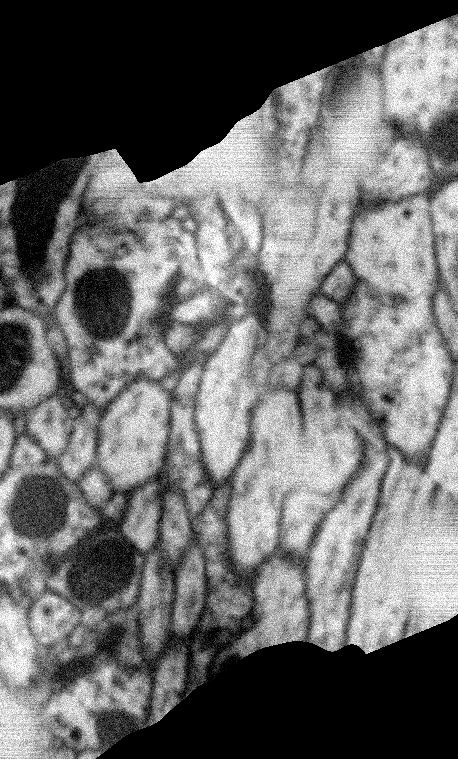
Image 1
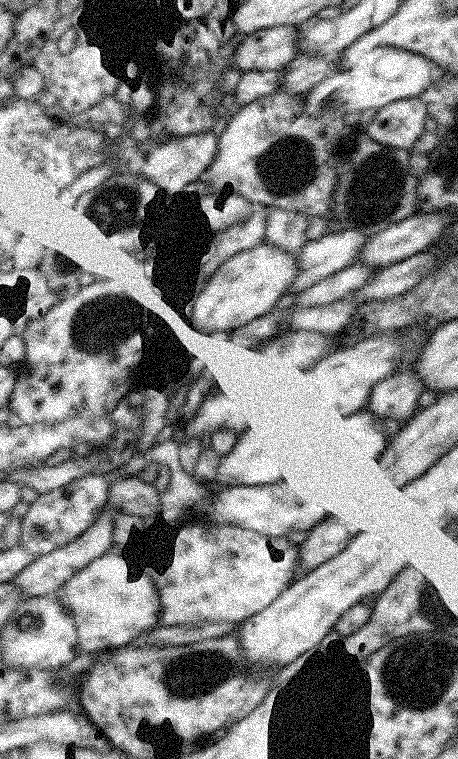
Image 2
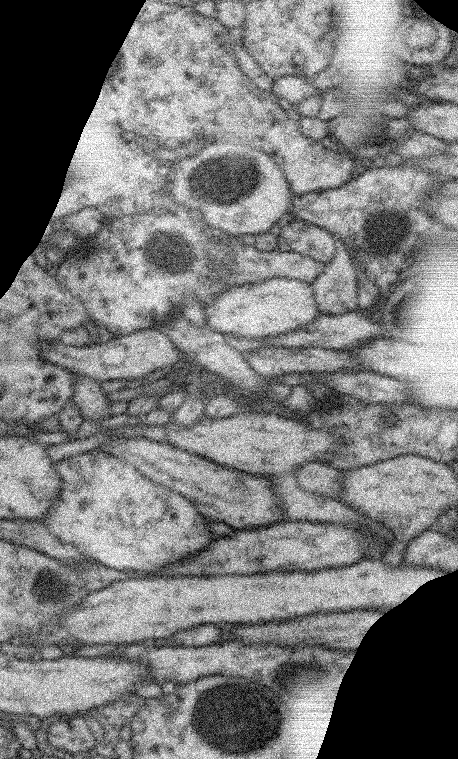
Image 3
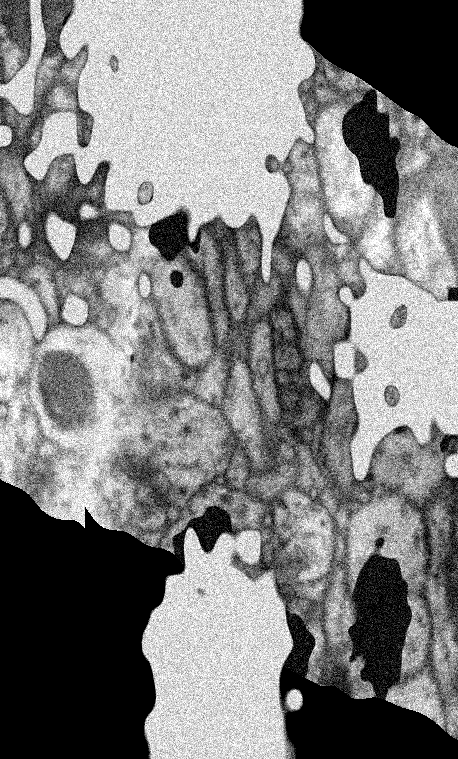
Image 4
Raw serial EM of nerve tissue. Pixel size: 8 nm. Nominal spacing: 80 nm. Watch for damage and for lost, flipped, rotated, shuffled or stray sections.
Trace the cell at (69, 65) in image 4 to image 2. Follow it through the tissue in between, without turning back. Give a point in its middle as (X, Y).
(442, 100)

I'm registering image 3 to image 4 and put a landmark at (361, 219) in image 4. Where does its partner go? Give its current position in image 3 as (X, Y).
(323, 491)

